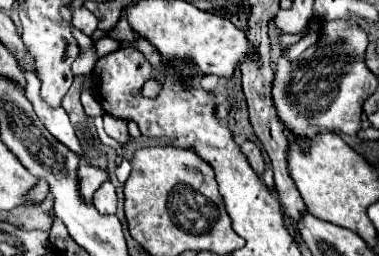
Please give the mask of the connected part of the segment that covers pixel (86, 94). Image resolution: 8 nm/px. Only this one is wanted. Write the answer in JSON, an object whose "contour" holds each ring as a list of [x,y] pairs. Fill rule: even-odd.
{"contour":[[[85,89],[85,91],[81,93],[81,103],[83,103],[83,109],[85,109],[85,113],[87,113],[89,117],[95,117],[95,115],[103,115],[103,109],[101,109],[99,101],[93,97],[91,89]]]}

